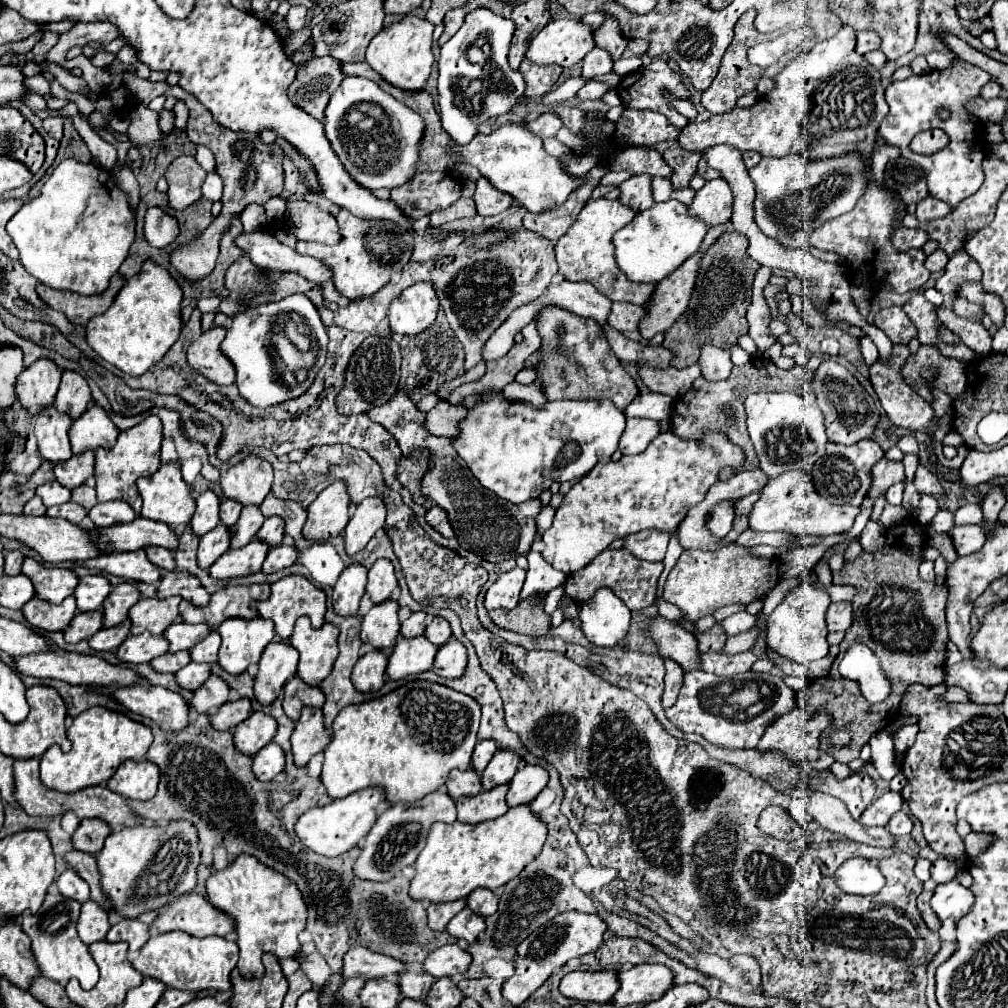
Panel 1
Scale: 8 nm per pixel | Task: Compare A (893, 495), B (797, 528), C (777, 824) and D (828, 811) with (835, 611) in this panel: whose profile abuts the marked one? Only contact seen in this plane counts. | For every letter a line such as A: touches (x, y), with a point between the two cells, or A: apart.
A: apart
B: apart
C: apart
D: apart

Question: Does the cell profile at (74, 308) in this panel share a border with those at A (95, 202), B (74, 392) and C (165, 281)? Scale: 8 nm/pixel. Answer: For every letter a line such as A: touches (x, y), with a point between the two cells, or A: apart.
A: touches (77, 292)
B: apart
C: touches (109, 305)

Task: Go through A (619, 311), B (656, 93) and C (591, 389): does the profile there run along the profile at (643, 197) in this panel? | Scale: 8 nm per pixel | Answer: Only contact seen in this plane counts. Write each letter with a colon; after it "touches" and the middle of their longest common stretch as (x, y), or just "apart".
A: apart
B: apart
C: apart

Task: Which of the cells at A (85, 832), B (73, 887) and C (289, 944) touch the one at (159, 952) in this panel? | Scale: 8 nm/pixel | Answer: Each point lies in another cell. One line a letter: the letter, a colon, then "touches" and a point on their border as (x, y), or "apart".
A: apart
B: apart
C: touches (238, 954)

